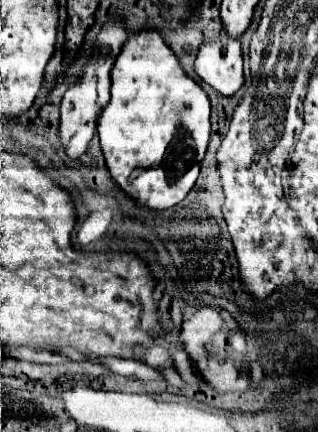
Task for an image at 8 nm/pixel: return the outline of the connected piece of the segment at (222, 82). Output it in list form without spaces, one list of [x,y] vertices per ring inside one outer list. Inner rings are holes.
[[[228,34],[204,38],[194,66],[198,76],[218,94],[234,96],[244,84],[240,38],[232,38]]]

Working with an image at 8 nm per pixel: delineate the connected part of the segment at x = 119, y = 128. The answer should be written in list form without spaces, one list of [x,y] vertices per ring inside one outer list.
[[[156,26],[138,30],[126,38],[110,70],[110,78],[110,102],[102,108],[98,116],[98,134],[106,166],[114,182],[140,204],[146,204],[152,210],[166,210],[182,202],[198,178],[200,162],[210,142],[208,94],[200,88],[196,80],[192,80],[184,72],[166,36]]]

